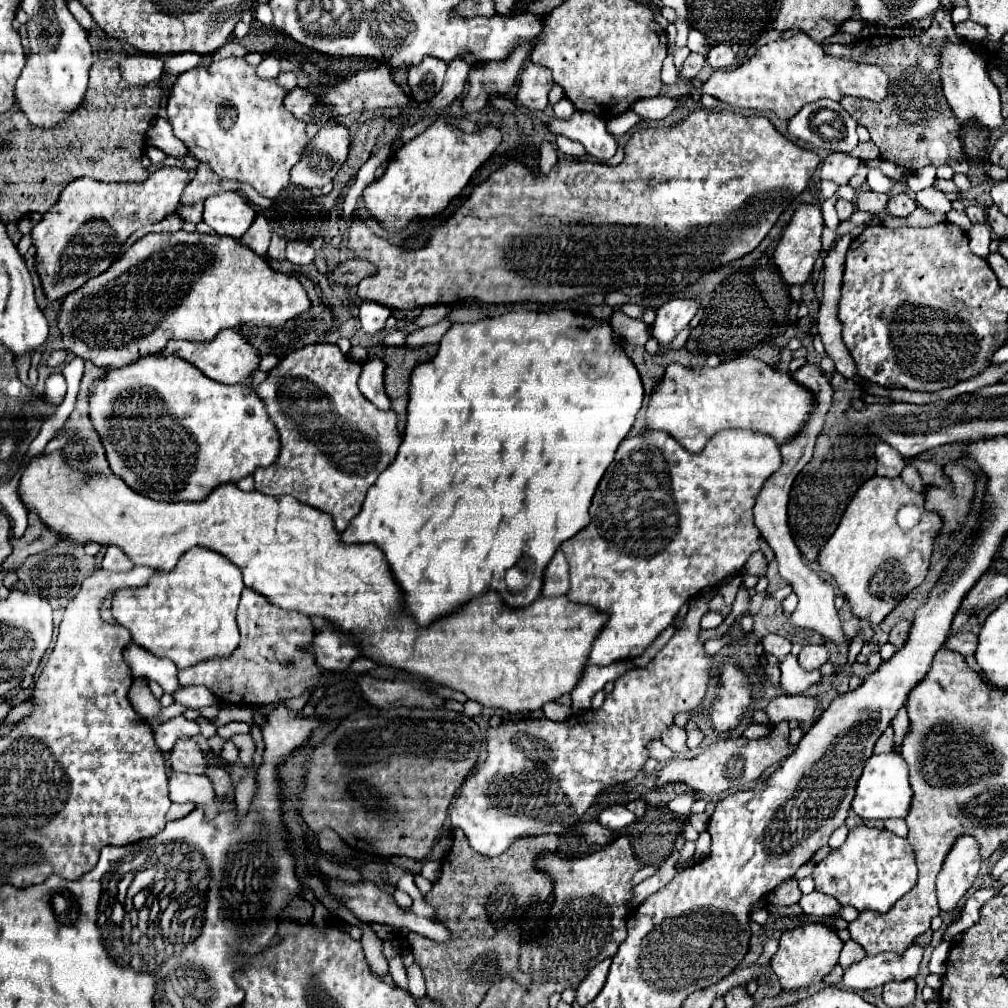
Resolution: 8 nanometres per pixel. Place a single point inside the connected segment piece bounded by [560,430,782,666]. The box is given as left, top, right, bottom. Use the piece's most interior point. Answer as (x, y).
(666, 523)

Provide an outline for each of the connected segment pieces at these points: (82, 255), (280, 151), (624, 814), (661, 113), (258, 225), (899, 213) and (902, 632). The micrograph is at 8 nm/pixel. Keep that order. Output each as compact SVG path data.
M162 166L142 184L98 182L78 178L70 182L58 202L32 228L32 244L36 246L36 272L44 294L50 302L80 288L86 280L102 274L120 254L122 244L144 224L156 224L172 214L180 202L190 174L184 168Z
M224 58L220 62L212 62L210 66L198 66L182 72L174 82L166 114L176 138L186 144L188 152L196 160L210 164L218 176L252 184L264 198L276 198L290 184L290 170L296 162L300 162L302 152L310 144L306 124L290 114L282 104L286 94L288 90L278 86L274 78L258 78L256 66L246 64L244 58Z
M610 806L598 818L598 822L610 830L620 830L620 828L632 824L634 820L636 820L636 816L626 806Z
M656 96L656 98L644 98L632 106L632 110L642 116L644 120L662 120L668 114L672 114L676 108L684 104L686 96L682 100L676 98L666 98L666 96Z
M262 214L256 216L250 230L240 238L240 244L244 244L246 248L250 248L252 252L256 252L262 258L266 256L268 246L270 246L270 226Z
M892 194L890 200L888 200L888 206L886 206L886 214L888 216L896 216L896 218L902 218L902 216L908 216L916 210L916 200L912 200L908 194Z
M900 620L900 622L892 628L892 632L890 632L890 644L894 644L894 646L904 646L904 642L906 642L906 638L908 638L908 632L910 632L910 626L912 626L912 622Z

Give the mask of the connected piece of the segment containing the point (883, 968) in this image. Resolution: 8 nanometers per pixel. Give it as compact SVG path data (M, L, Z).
M912 944L904 954L882 952L876 956L866 956L864 960L852 964L844 970L842 984L848 990L862 992L868 988L884 986L890 980L908 980L918 974L924 946Z

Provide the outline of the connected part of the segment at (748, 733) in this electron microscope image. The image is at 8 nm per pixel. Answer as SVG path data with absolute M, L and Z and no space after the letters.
M750 724L750 726L744 730L744 736L756 740L756 738L764 738L764 736L768 736L768 732L770 732L768 726L762 726L762 724Z

